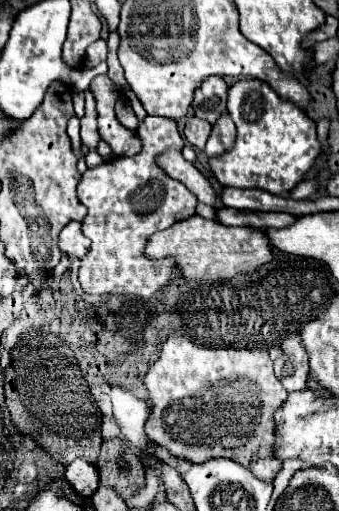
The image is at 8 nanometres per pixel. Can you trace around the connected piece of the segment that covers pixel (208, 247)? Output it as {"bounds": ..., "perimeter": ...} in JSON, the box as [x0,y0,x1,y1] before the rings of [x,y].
{"bounds":[145,214,273,280],"perimeter":[[[193,214],[187,220],[177,222],[175,226],[155,232],[147,238],[145,256],[151,260],[173,258],[175,266],[181,270],[185,280],[231,280],[239,274],[253,274],[259,266],[267,264],[273,254],[267,246],[267,238],[261,230],[255,228],[227,228],[215,220],[205,220]]]}

